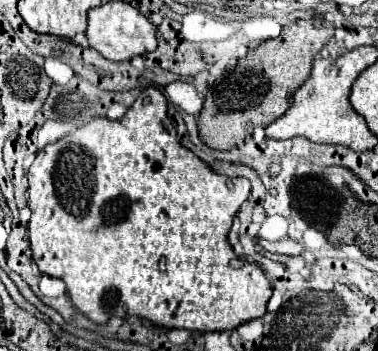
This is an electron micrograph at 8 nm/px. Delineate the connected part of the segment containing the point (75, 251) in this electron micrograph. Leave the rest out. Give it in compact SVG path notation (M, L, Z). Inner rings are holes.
M150 87L144 90L141 95L132 103L132 107L126 111L126 115L118 121L112 121L108 117L96 117L82 127L78 127L72 135L66 135L58 139L56 143L46 145L36 153L36 159L32 167L28 169L28 207L32 211L28 231L30 231L30 247L32 247L32 259L38 265L38 269L44 275L50 277L60 277L66 283L66 291L72 297L74 307L84 313L88 319L94 323L106 323L112 315L116 317L128 317L128 315L138 315L142 319L150 319L156 325L168 327L168 329L188 329L188 331L232 331L240 323L262 317L268 307L268 299L272 297L272 287L270 281L266 279L262 267L258 263L244 263L242 267L232 267L232 259L236 259L234 249L228 241L228 231L232 225L232 219L238 211L238 207L248 199L250 193L250 181L246 179L236 179L234 189L228 189L228 177L214 173L200 157L196 157L192 151L180 145L176 129L168 117L168 103L164 93L158 87ZM150 97L150 103L144 105L142 98ZM160 257L166 259L166 267L160 271L158 261Z

